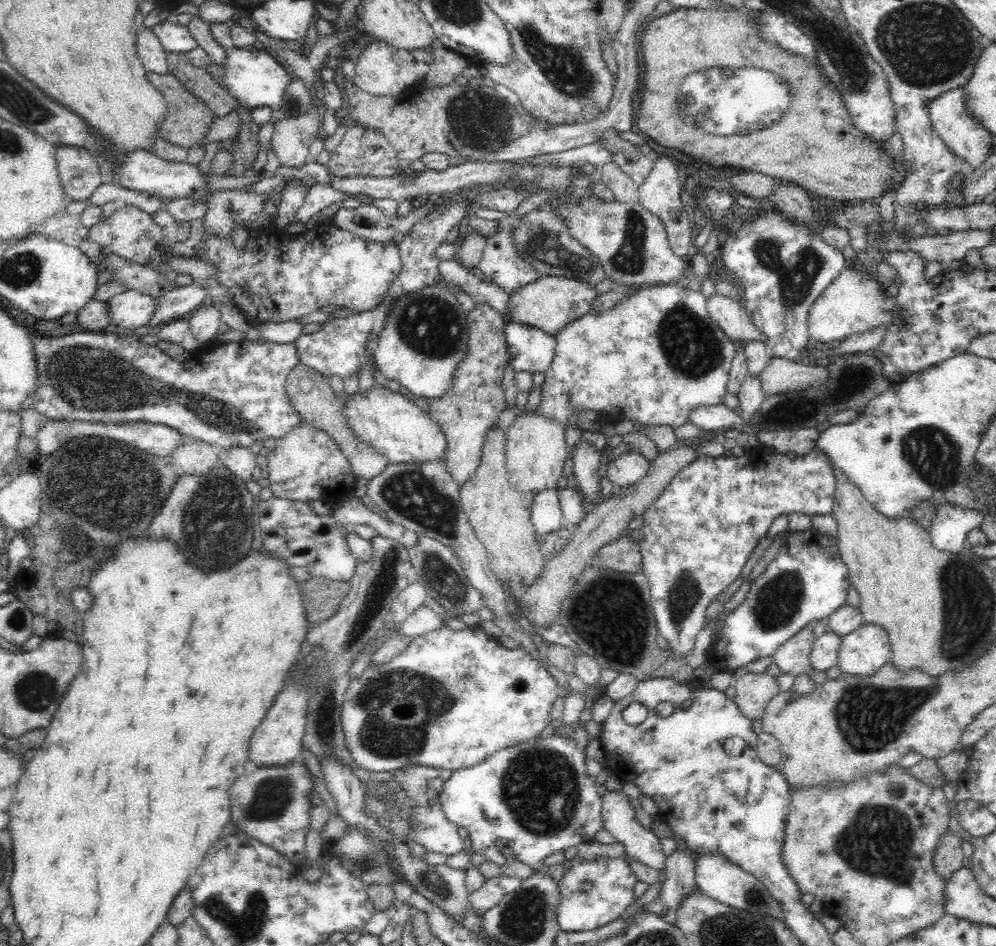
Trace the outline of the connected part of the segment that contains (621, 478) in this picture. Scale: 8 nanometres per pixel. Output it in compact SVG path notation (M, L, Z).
M629 451L608 465L607 478L620 488L632 487L638 480L644 480L650 472L652 462L641 454Z

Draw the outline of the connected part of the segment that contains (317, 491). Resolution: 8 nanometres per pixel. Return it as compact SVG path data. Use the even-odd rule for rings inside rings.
M302 422L299 426L290 432L290 436L278 440L274 452L268 454L266 477L270 480L269 488L274 497L301 502L324 500L341 505L353 495L356 483L350 464L326 433L308 423Z

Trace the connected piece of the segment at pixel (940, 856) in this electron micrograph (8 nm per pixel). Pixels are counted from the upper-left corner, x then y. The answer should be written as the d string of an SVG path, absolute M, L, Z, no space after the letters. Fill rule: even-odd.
M948 830L948 832L942 836L936 847L932 865L934 865L934 871L936 871L944 881L947 881L953 872L964 864L962 861L964 860L964 853L962 853L960 843L961 838Z

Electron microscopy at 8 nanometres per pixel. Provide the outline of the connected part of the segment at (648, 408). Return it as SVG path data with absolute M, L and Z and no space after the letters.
M654 285L635 287L630 294L612 308L606 308L604 312L588 312L584 316L577 318L574 322L568 323L554 337L554 356L550 360L550 366L542 372L543 380L540 386L540 403L534 410L536 415L560 423L565 428L571 422L577 422L578 415L582 411L594 411L600 421L626 419L634 422L634 425L640 425L641 428L652 428L652 426L665 426L673 433L685 424L693 423L689 420L689 412L698 407L706 405L722 405L723 398L727 394L727 382L731 370L731 362L736 354L735 343L724 334L724 331L714 323L707 311L707 298L699 291L695 292L685 286L676 285Z

